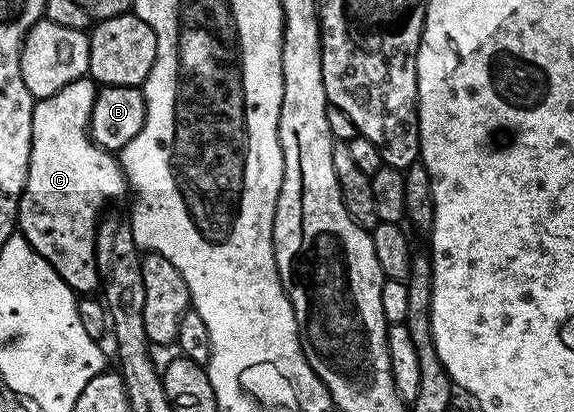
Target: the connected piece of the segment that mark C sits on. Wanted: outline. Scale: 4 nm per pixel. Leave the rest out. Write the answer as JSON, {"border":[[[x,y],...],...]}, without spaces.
{"border":[[[85,77],[58,89],[45,99],[37,99],[32,105],[32,144],[30,165],[24,192],[20,198],[18,231],[45,261],[66,281],[73,293],[92,293],[99,288],[100,274],[96,268],[96,224],[102,218],[104,206],[111,199],[120,199],[129,190],[124,168],[111,151],[104,151],[88,136],[90,109],[94,109],[94,97],[98,87]]]}

